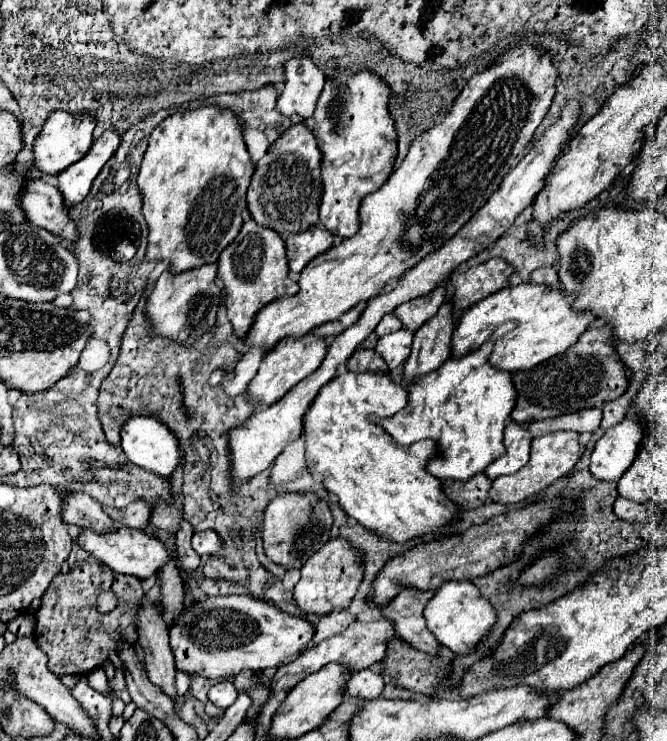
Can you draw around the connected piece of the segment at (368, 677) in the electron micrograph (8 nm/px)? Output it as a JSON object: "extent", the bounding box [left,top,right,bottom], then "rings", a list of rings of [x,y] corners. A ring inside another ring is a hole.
{"extent":[346,668,384,698],"rings":[[[364,668],[360,672],[354,672],[346,682],[346,692],[358,698],[378,698],[384,688],[384,676],[372,672],[370,668]]]}

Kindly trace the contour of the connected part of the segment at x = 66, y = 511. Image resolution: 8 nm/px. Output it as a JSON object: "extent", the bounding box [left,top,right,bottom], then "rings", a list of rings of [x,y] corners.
{"extent":[62,492,116,532],"rings":[[[68,492],[62,496],[62,516],[68,524],[88,526],[96,532],[108,532],[116,526],[116,522],[92,496],[78,492]]]}

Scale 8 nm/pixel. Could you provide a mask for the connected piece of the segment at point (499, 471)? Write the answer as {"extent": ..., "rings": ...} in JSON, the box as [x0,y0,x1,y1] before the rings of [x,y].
{"extent":[484,422,532,480],"rings":[[[508,422],[506,432],[504,432],[504,446],[506,446],[506,454],[502,454],[498,460],[494,460],[484,474],[494,480],[498,476],[504,474],[514,474],[518,472],[530,456],[530,440],[532,436],[526,432],[524,424],[516,424],[516,422]]]}

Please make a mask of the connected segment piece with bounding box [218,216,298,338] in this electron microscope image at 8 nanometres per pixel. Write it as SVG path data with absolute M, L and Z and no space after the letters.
M252 216L244 220L240 236L236 236L236 240L220 254L218 280L224 292L228 318L238 338L242 338L250 330L250 324L262 306L280 296L294 296L298 292L298 284L290 278L288 272L288 258L284 252L282 236L278 232L272 232L270 228L256 224Z

